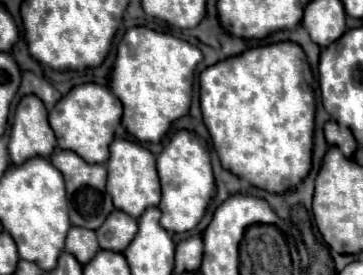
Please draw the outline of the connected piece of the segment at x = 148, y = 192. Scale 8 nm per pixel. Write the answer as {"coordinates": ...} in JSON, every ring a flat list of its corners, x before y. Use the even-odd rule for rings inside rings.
{"coordinates":[[115,138,111,144,111,156,107,160,107,195,113,198,113,204,117,210,127,212,133,218,139,218,141,212,149,206,157,206,161,198,161,188,157,180,157,168,155,168,155,156,143,148,137,142]]}

